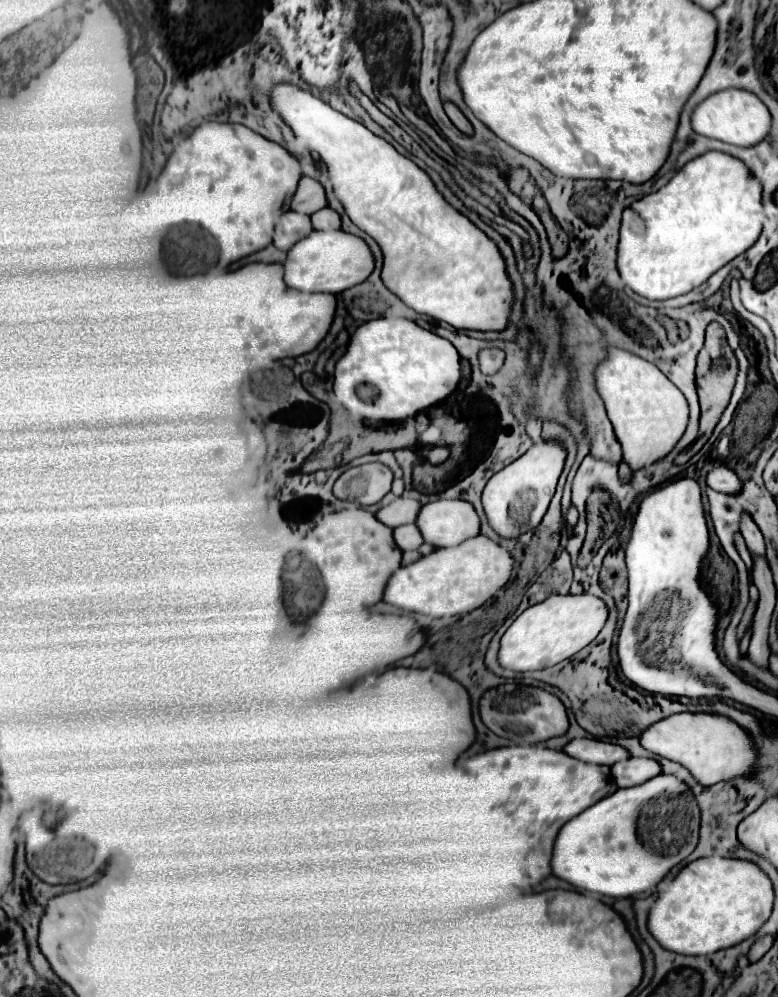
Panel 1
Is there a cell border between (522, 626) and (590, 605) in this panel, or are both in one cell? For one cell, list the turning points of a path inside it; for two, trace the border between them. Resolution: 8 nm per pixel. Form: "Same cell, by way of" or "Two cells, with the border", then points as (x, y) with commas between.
Same cell, by way of (522, 625), (554, 608)

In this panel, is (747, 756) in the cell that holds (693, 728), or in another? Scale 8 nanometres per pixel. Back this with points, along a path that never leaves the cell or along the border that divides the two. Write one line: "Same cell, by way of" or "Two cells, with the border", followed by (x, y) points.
Same cell, by way of (720, 739)

